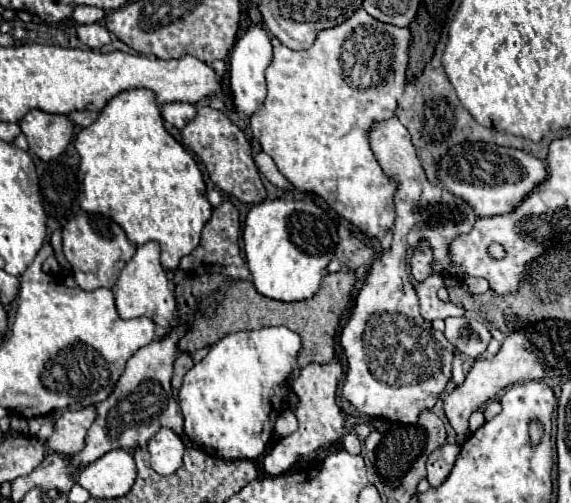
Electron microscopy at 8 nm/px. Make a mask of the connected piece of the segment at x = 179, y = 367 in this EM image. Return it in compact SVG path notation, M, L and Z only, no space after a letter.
M180 351L178 357L176 357L176 363L174 363L174 377L172 377L172 387L174 387L174 389L178 389L178 387L182 385L182 377L186 375L186 371L188 371L192 365L194 365L192 355Z

